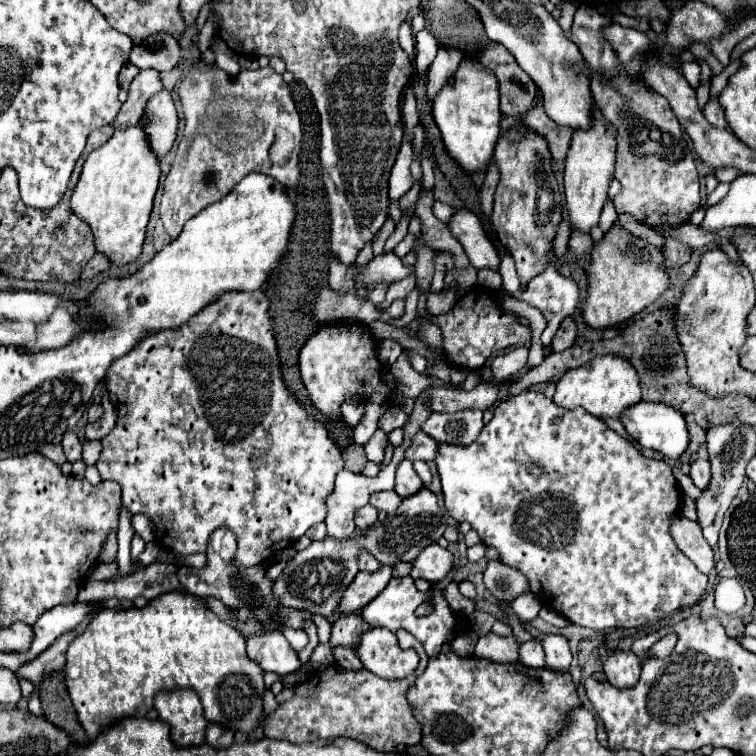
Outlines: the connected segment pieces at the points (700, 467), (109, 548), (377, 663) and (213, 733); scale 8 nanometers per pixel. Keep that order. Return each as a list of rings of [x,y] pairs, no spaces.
[[[696,459],[690,463],[690,479],[698,489],[706,489],[710,481],[710,463],[706,459]]]
[[[108,533],[108,539],[104,543],[104,551],[100,553],[100,561],[114,563],[116,561],[116,533]]]
[[[374,627],[360,637],[356,657],[362,667],[384,679],[402,679],[418,665],[418,655],[412,649],[400,649],[392,631]]]
[[[208,723],[208,729],[206,729],[206,743],[216,747],[216,749],[224,749],[224,747],[230,747],[232,745],[232,737],[234,733],[220,727],[218,723]]]

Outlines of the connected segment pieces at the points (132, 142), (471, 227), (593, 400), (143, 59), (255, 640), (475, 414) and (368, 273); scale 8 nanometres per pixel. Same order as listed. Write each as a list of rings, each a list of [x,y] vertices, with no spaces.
[[[140,123],[138,127],[116,131],[106,145],[88,155],[80,179],[72,191],[70,207],[74,215],[90,225],[96,251],[102,253],[112,265],[128,265],[142,253],[158,179],[160,161],[152,155]]]
[[[458,209],[448,227],[454,233],[454,237],[462,243],[468,261],[474,269],[500,271],[500,257],[494,249],[494,243],[484,231],[480,219],[472,211]]]
[[[598,355],[598,359],[592,359],[592,363],[584,363],[584,367],[566,371],[556,383],[554,395],[554,403],[564,409],[582,407],[596,417],[614,417],[614,419],[618,419],[618,415],[626,407],[632,407],[632,403],[638,401],[640,401],[638,375],[626,359],[620,359],[620,355]]]
[[[152,35],[146,45],[134,45],[130,63],[138,69],[170,71],[180,59],[180,45],[172,35]]]
[[[280,631],[252,635],[252,639],[246,639],[246,653],[260,665],[262,671],[272,671],[276,675],[288,675],[302,665],[298,653]]]
[[[464,409],[458,413],[432,413],[422,431],[436,441],[448,441],[458,445],[470,445],[482,431],[482,411]]]
[[[386,253],[386,255],[374,257],[362,275],[356,275],[354,271],[354,281],[362,281],[368,289],[372,289],[380,281],[386,281],[388,285],[392,285],[404,279],[406,275],[408,275],[408,267],[402,265],[400,257],[396,257],[394,253]]]

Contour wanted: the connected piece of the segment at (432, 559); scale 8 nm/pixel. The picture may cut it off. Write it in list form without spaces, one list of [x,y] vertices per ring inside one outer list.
[[[432,543],[430,547],[420,551],[412,565],[414,565],[410,571],[412,579],[422,577],[432,583],[438,583],[452,569],[452,553],[448,549],[442,549],[438,543]]]

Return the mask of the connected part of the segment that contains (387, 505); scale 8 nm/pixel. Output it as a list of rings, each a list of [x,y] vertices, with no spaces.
[[[378,491],[378,493],[374,493],[374,495],[370,497],[370,503],[372,503],[376,509],[386,511],[388,515],[394,515],[394,513],[396,513],[400,501],[402,501],[402,499],[396,495],[396,491]]]

